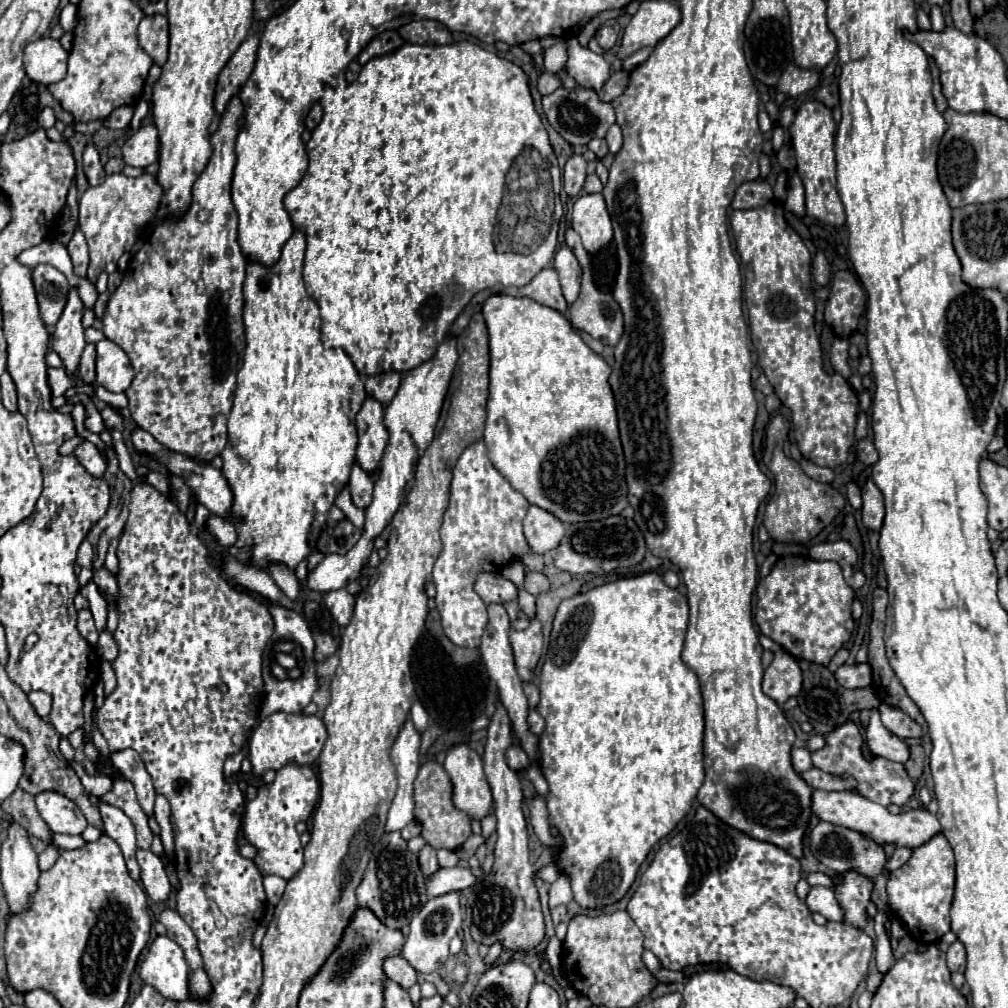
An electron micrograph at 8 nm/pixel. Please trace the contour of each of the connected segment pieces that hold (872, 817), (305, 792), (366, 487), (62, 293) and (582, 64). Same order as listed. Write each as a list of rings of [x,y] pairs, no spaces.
[[[814,791],[812,793],[812,811],[814,811],[814,815],[820,817],[820,821],[828,821],[832,825],[840,825],[840,827],[858,831],[880,845],[890,843],[894,847],[916,849],[922,843],[926,843],[928,839],[932,839],[932,835],[940,833],[940,823],[936,823],[936,817],[926,809],[914,809],[914,811],[904,811],[904,813],[892,815],[886,807],[872,803],[870,799],[866,799],[862,795],[848,793],[848,791],[840,791],[840,793]]]
[[[286,763],[276,771],[272,783],[262,785],[258,789],[256,799],[246,803],[246,813],[242,821],[244,837],[250,845],[256,847],[256,857],[252,859],[262,877],[278,875],[282,879],[294,877],[304,861],[302,861],[302,845],[300,835],[296,831],[298,821],[308,821],[318,803],[318,777],[310,765]]]
[[[354,465],[354,469],[352,469],[348,489],[352,495],[352,503],[358,509],[366,509],[370,505],[370,501],[372,501],[372,479],[358,465]]]
[[[38,265],[32,271],[32,277],[42,321],[46,323],[48,329],[52,329],[60,319],[68,301],[68,291],[70,291],[68,279],[52,265]]]
[[[576,37],[568,39],[568,61],[564,65],[564,71],[578,85],[586,89],[596,87],[596,91],[600,91],[610,77],[610,67],[604,57],[590,51],[588,47],[582,47]]]

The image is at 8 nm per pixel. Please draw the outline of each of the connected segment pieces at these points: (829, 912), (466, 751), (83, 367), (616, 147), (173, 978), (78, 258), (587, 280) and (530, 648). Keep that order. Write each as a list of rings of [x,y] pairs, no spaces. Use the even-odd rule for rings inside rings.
[[[812,887],[806,897],[806,905],[812,913],[820,913],[828,921],[844,921],[844,909],[830,887]]]
[[[466,743],[454,745],[446,753],[444,769],[454,785],[454,803],[472,819],[482,819],[492,805],[492,791],[486,781],[480,755]]]
[[[90,343],[90,345],[86,345],[86,349],[84,349],[82,357],[80,357],[80,367],[78,367],[78,373],[80,373],[84,383],[94,383],[94,379],[96,379],[94,361],[96,361],[96,349]]]
[[[616,123],[606,131],[606,141],[608,141],[608,147],[610,147],[612,155],[616,151],[620,151],[620,147],[622,147],[622,129]]]
[[[162,935],[150,943],[140,967],[144,983],[152,985],[166,999],[184,1001],[188,999],[188,973],[184,951],[172,939]]]
[[[76,229],[74,237],[70,239],[70,243],[66,247],[68,247],[68,253],[70,253],[72,263],[74,263],[74,273],[80,275],[80,277],[86,277],[86,269],[88,269],[88,245],[86,245],[86,239],[84,239],[80,229]]]
[[[566,229],[566,245],[574,251],[576,259],[580,261],[580,267],[584,269],[584,279],[582,279],[582,289],[580,289],[580,297],[576,299],[576,303],[572,303],[572,311],[568,311],[568,315],[572,315],[572,325],[590,333],[594,339],[600,339],[604,345],[616,345],[624,333],[624,321],[622,321],[622,311],[618,307],[618,303],[614,301],[614,297],[610,293],[602,293],[596,289],[596,285],[592,283],[592,275],[590,275],[590,263],[588,263],[588,253],[582,247],[580,235],[574,229]]]
[[[538,619],[530,621],[530,627],[524,631],[510,631],[510,643],[514,649],[516,669],[522,681],[530,681],[534,677],[534,669],[538,665],[540,653],[543,652],[542,625]]]

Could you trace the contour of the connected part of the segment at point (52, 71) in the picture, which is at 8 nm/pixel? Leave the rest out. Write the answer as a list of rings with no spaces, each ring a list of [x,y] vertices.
[[[42,37],[24,47],[24,67],[26,75],[34,83],[58,83],[66,77],[68,51],[62,49],[60,41],[52,37]]]

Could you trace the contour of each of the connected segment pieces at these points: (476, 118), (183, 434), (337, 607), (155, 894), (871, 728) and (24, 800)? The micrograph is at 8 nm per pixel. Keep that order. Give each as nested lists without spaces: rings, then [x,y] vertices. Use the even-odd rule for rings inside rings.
[[[460,41],[454,45],[410,45],[404,43],[400,49],[384,55],[374,57],[368,61],[358,79],[350,83],[344,91],[336,91],[329,85],[325,85],[324,97],[320,99],[320,105],[324,109],[324,117],[320,125],[312,131],[310,141],[306,143],[306,153],[310,159],[308,171],[302,177],[302,181],[286,193],[284,197],[284,209],[288,211],[294,227],[304,233],[306,237],[306,259],[304,259],[304,283],[306,291],[316,299],[320,307],[322,317],[322,343],[326,349],[342,347],[346,355],[352,359],[354,367],[362,375],[378,375],[378,373],[406,373],[420,363],[428,361],[434,353],[438,343],[444,339],[448,329],[452,327],[454,319],[460,315],[460,311],[468,305],[468,301],[484,289],[508,289],[508,287],[524,287],[532,281],[532,277],[542,271],[553,260],[558,244],[559,222],[564,216],[563,205],[559,198],[562,190],[562,173],[556,161],[556,155],[550,147],[548,133],[534,109],[534,101],[530,97],[528,77],[526,73],[516,67],[514,63],[498,57],[496,53],[484,51],[482,47]],[[524,147],[534,147],[544,157],[548,169],[550,169],[553,191],[556,195],[553,213],[553,224],[546,241],[536,249],[534,253],[518,255],[518,253],[496,253],[492,243],[492,229],[496,225],[496,213],[502,201],[504,185],[506,185],[506,173],[512,165],[512,161],[518,157],[518,153],[524,151]]]
[[[236,97],[236,99],[230,101],[226,113],[222,115],[218,131],[210,137],[214,153],[212,153],[212,157],[208,161],[208,167],[204,169],[204,173],[196,179],[196,183],[192,187],[192,205],[190,205],[190,209],[180,219],[166,219],[166,221],[154,219],[154,233],[152,233],[152,237],[144,243],[144,247],[128,263],[128,267],[124,271],[124,279],[118,285],[118,289],[110,295],[106,311],[104,311],[104,317],[102,317],[102,323],[104,323],[102,331],[104,331],[104,335],[108,339],[112,339],[114,343],[118,343],[126,351],[126,355],[132,361],[134,373],[136,373],[134,379],[132,379],[132,385],[124,391],[126,397],[128,397],[128,409],[130,409],[132,419],[136,421],[136,425],[142,427],[144,431],[152,433],[154,439],[160,441],[164,447],[168,447],[172,451],[180,451],[180,453],[190,455],[190,457],[198,457],[202,461],[212,461],[214,457],[218,457],[222,453],[226,441],[228,441],[226,423],[228,423],[228,415],[230,415],[230,409],[232,409],[232,397],[234,397],[234,389],[236,389],[236,373],[242,367],[242,355],[244,355],[244,347],[246,347],[244,323],[242,323],[242,309],[244,309],[242,285],[244,285],[244,279],[246,279],[246,257],[242,255],[238,239],[236,239],[236,235],[238,235],[238,219],[236,219],[236,211],[234,211],[232,197],[230,197],[232,171],[234,171],[234,165],[236,165],[234,145],[236,145],[236,135],[240,131],[242,115],[244,115],[244,107],[242,107],[240,99]]]
[[[338,589],[338,591],[328,591],[324,595],[324,603],[326,607],[330,609],[332,617],[336,619],[338,625],[346,627],[352,619],[352,613],[354,613],[354,601],[356,597],[350,595],[346,589]]]
[[[138,849],[136,851],[136,861],[142,869],[142,887],[144,887],[146,895],[152,901],[166,901],[172,887],[170,887],[168,875],[164,871],[162,859],[158,855],[154,855],[152,851]]]
[[[870,711],[870,725],[866,729],[866,745],[868,745],[868,751],[872,755],[884,757],[890,761],[906,763],[910,757],[906,741],[896,737],[892,731],[888,731],[882,725],[878,711]]]
[[[16,789],[16,791],[2,803],[2,809],[4,809],[6,813],[10,813],[16,823],[20,823],[22,827],[26,827],[30,835],[38,837],[40,841],[44,841],[44,843],[48,843],[48,845],[54,845],[52,831],[48,829],[48,825],[46,825],[46,823],[42,821],[42,817],[38,815],[32,795],[28,795],[26,791]]]

